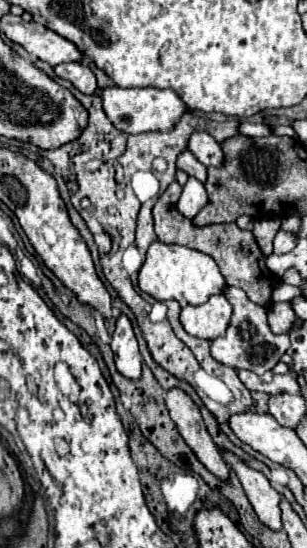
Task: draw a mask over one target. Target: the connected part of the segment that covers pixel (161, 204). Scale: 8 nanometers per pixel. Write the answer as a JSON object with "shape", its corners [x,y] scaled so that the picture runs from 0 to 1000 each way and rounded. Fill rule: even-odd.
{"shape":[[[560,330],[554,341],[521,356],[521,363],[502,374],[502,418],[515,429],[515,440],[541,447],[599,447],[619,454],[645,454],[671,465],[684,465],[730,502],[736,516],[756,524],[782,524],[814,549],[853,560],[879,560],[886,553],[886,527],[912,516],[906,505],[866,491],[866,465],[847,458],[827,425],[782,418],[769,407],[717,407],[717,411],[678,411],[678,414],[632,414],[619,400],[606,400],[580,381],[573,367],[593,352],[593,338],[580,330]]]}

